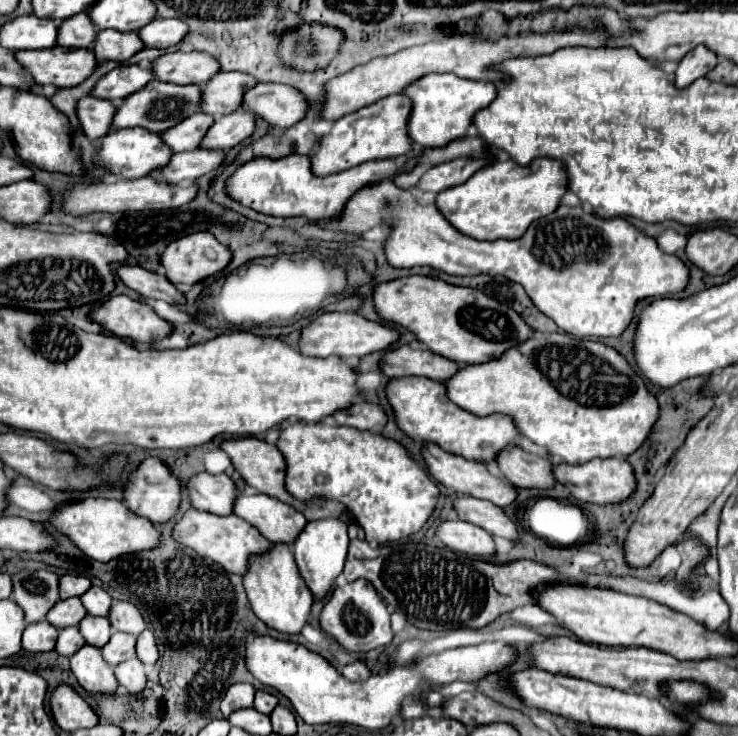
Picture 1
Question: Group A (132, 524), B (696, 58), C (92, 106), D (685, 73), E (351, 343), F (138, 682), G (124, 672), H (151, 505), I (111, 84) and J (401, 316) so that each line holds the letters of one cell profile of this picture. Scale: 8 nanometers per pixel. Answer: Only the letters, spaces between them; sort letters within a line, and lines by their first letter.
A
B D
C
E
F G
H
I
J

